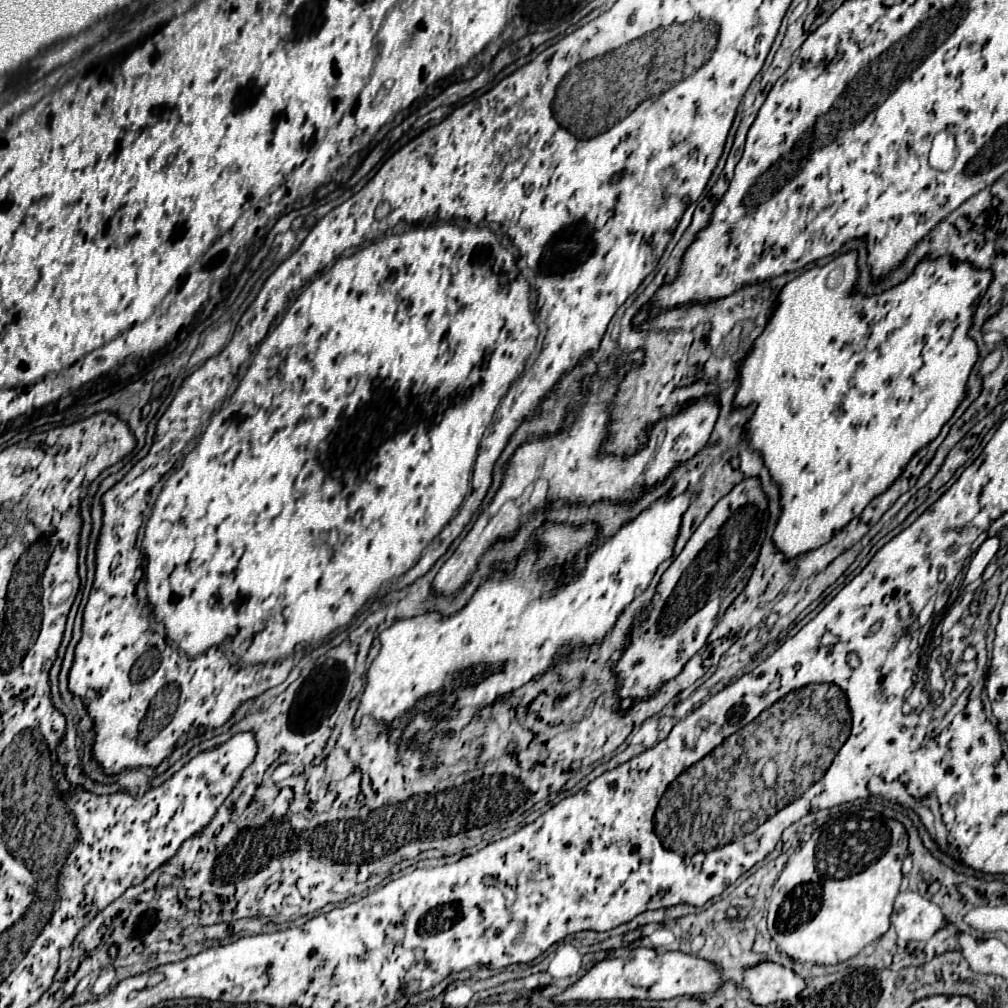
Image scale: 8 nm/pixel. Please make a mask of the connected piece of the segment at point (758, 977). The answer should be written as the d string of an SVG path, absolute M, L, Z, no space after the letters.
M762 961L744 969L740 987L750 993L750 1001L754 1005L768 1005L796 997L804 989L804 979L782 965Z

